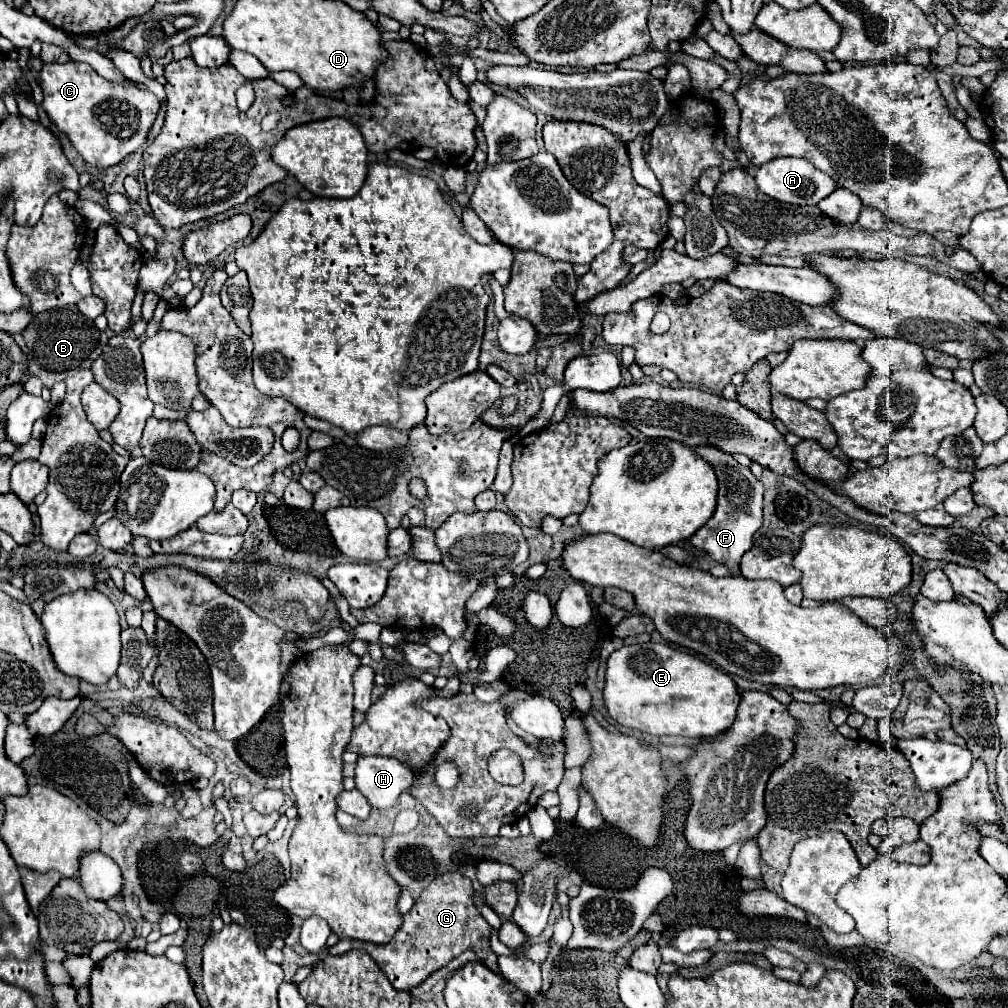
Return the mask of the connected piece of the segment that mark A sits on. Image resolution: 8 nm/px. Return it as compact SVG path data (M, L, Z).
M778 157L764 163L756 171L756 185L762 193L770 195L772 199L782 203L792 203L792 205L818 205L824 197L828 197L836 189L832 177L824 175L810 161L796 159L796 157Z

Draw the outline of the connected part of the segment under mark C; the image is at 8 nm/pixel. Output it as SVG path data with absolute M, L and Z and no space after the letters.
M68 61L62 65L42 65L38 85L44 93L40 107L70 139L80 157L96 169L108 169L140 149L146 143L148 131L152 129L160 111L160 103L154 93L110 83L88 63Z

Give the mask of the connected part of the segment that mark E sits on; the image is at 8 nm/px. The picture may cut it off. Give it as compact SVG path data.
M648 643L626 645L608 657L604 701L612 719L626 729L658 737L708 737L730 729L740 693L732 677L710 663L664 643Z

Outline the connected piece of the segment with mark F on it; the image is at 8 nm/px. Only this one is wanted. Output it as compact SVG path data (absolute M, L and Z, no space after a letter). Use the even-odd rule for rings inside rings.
M694 447L696 453L704 461L708 461L718 477L720 489L718 489L718 507L716 513L710 517L710 521L700 527L690 543L696 549L704 549L714 557L718 563L724 563L730 567L732 575L740 575L738 565L742 555L752 547L752 535L762 525L762 483L752 475L752 471L744 465L740 465L732 455L720 451L718 447Z

